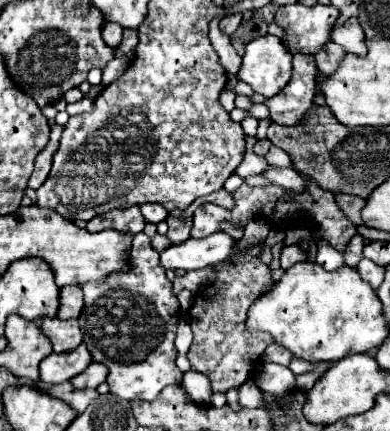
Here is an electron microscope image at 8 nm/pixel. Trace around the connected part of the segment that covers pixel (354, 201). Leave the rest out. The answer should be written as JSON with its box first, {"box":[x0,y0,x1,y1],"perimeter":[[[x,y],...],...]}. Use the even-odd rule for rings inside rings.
{"box":[336,194,366,226],"perimeter":[[[338,194],[338,196],[336,196],[336,202],[340,204],[340,208],[342,208],[344,214],[350,218],[352,224],[356,224],[356,226],[362,224],[362,214],[360,214],[360,210],[362,210],[364,204],[366,204],[362,198],[348,196],[348,194]]]}

